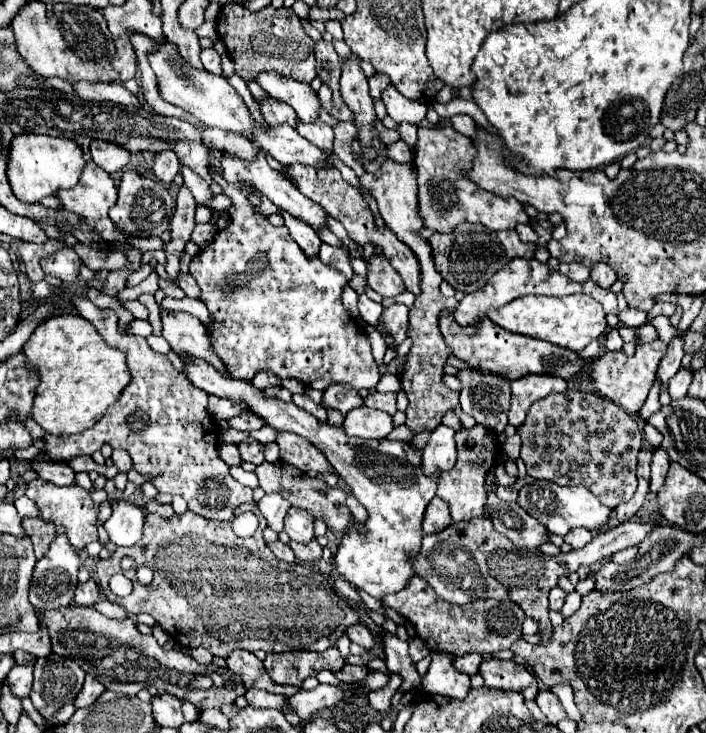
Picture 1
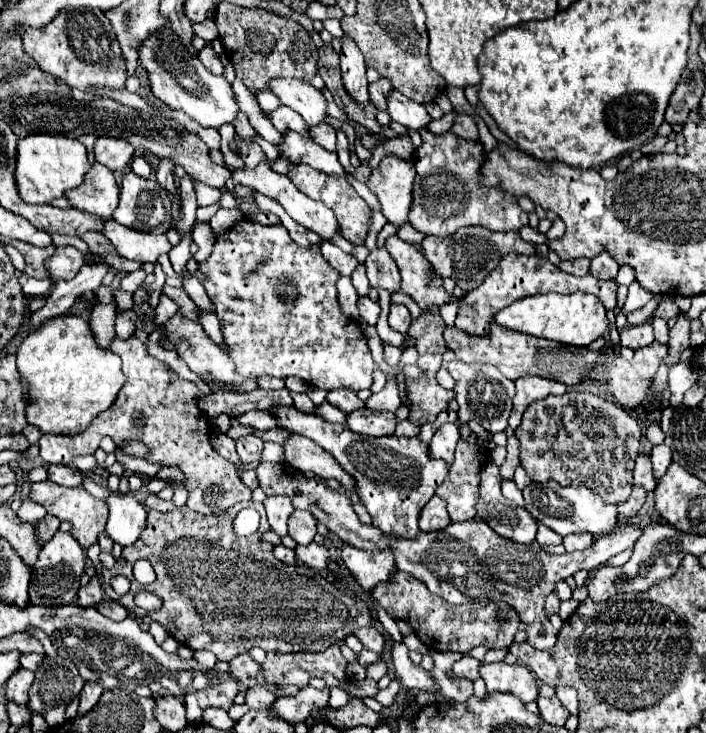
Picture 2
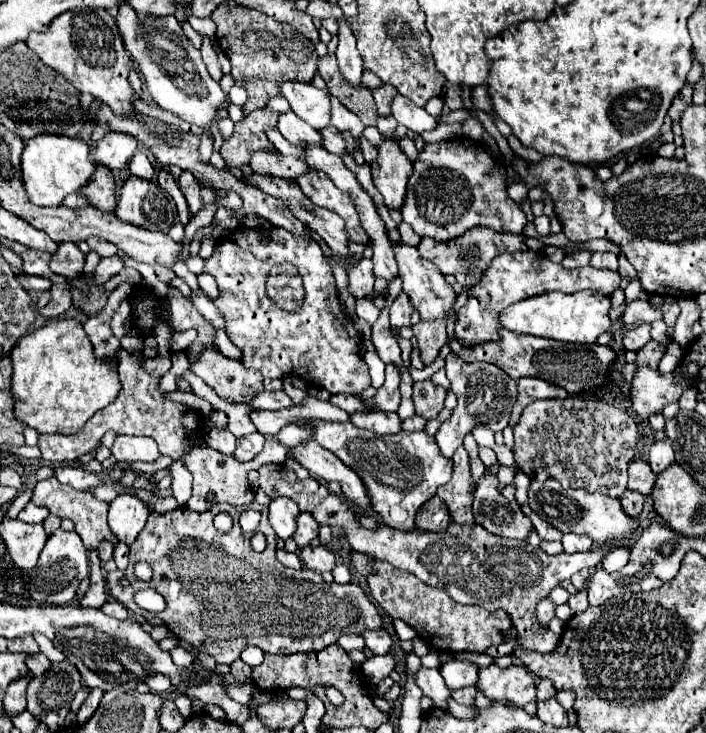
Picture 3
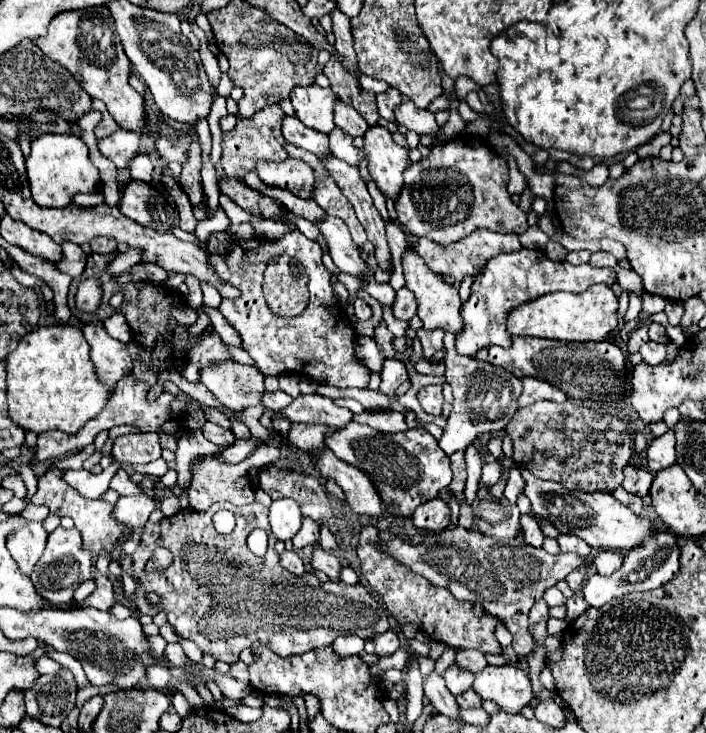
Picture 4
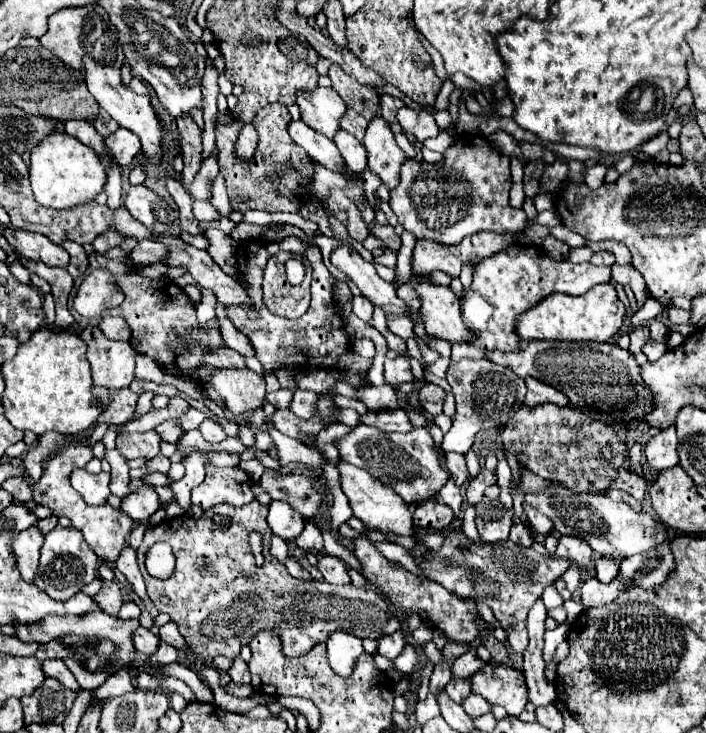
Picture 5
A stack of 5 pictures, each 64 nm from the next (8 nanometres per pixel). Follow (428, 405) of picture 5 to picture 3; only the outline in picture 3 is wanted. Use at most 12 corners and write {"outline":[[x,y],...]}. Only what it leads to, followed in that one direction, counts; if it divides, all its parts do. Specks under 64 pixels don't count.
{"outline":[[414,382],[416,414],[436,418],[446,390],[432,382]]}

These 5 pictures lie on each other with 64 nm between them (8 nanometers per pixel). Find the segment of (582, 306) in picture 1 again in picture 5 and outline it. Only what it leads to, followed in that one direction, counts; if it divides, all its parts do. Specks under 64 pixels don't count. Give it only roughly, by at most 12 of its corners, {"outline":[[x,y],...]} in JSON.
{"outline":[[612,284],[552,294],[516,322],[522,340],[610,342],[626,318]]}

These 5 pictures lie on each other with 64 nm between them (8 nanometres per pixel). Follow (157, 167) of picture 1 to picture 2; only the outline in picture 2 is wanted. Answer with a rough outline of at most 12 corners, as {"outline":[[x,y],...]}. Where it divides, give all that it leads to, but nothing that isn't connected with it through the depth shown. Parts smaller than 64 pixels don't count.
{"outline":[[162,160],[158,184],[178,198],[172,160]]}

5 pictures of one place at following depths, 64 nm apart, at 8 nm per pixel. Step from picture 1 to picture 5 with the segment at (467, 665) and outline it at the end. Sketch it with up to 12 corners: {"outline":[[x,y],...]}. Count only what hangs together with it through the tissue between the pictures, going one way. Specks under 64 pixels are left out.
{"outline":[[452,678],[446,694],[462,704],[470,696],[470,680]]}

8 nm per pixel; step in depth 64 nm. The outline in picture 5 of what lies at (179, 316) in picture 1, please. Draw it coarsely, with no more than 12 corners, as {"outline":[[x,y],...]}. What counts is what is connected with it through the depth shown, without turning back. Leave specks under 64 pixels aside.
{"outline":[[216,370],[210,382],[232,414],[264,404],[264,378]]}

